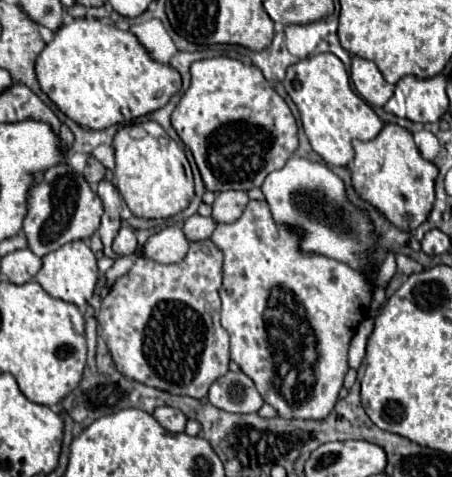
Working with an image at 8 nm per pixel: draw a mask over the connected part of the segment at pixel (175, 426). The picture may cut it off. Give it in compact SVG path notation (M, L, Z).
M161 406L153 412L153 418L169 432L183 432L185 430L185 424L187 424L187 418L181 410L177 408L171 408L171 406Z

